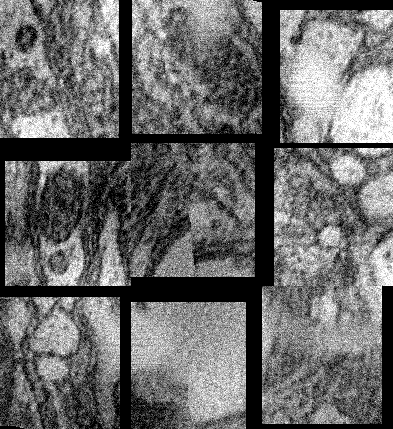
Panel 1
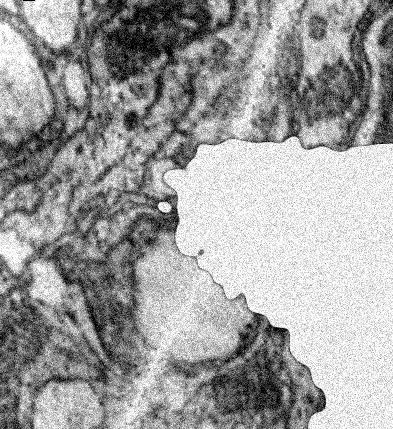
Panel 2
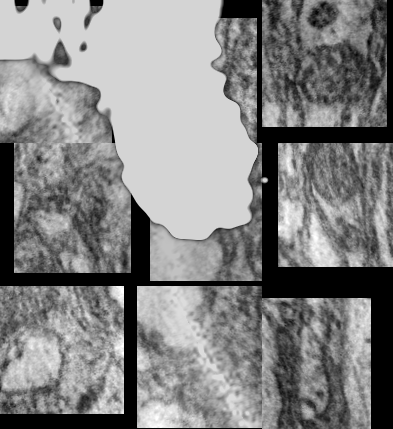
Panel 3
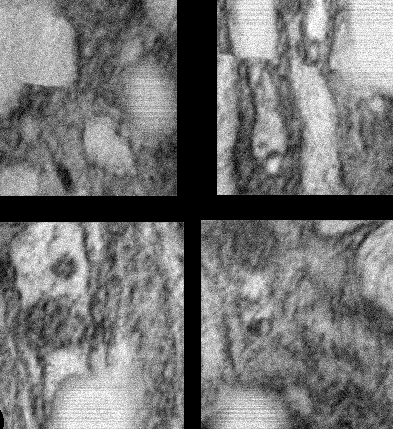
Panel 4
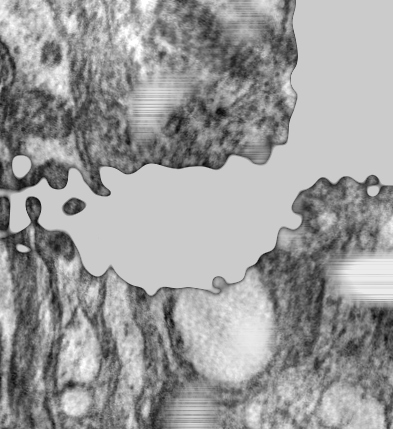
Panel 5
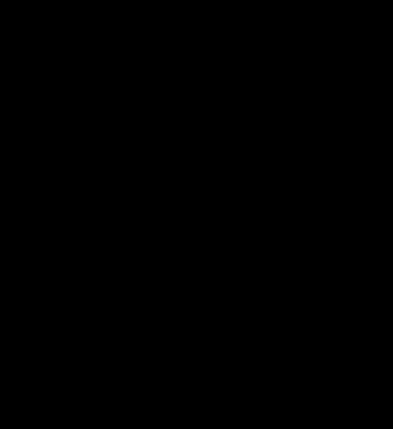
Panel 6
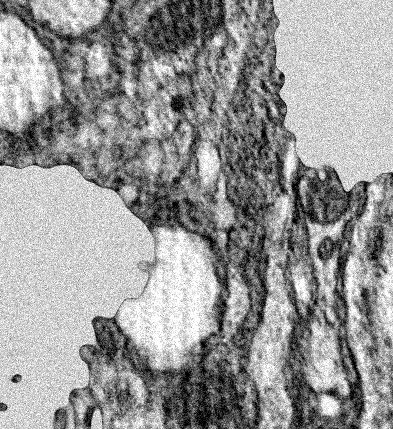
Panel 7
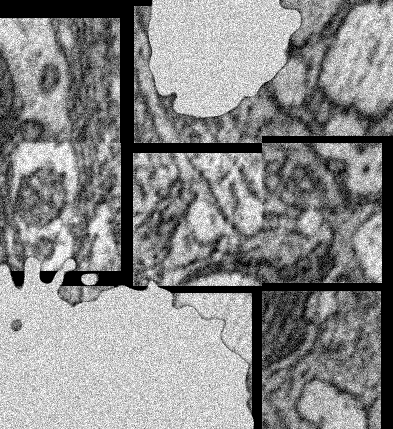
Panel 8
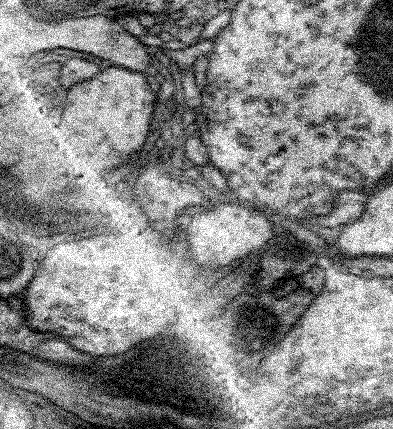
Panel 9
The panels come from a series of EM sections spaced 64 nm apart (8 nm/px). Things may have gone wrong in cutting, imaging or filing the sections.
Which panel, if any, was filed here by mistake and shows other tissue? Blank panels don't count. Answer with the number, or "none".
9

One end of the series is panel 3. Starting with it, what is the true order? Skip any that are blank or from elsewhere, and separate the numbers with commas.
3, 4, 7, 2, 5, 8, 1

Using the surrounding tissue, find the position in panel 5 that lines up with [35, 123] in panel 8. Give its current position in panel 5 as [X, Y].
[38, 94]

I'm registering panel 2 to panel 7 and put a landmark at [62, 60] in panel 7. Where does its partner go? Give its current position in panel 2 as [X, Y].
[46, 69]

